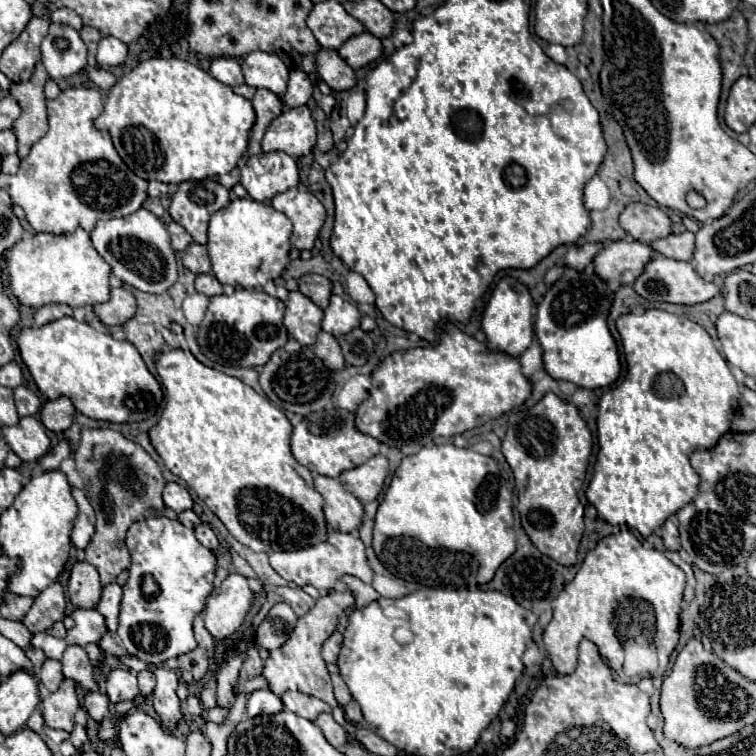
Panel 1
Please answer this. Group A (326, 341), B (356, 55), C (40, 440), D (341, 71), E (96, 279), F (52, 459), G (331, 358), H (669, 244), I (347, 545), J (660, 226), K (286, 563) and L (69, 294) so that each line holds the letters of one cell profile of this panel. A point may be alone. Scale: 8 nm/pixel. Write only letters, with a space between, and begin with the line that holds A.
A G
B
C
D
E L
F
H
I K
J

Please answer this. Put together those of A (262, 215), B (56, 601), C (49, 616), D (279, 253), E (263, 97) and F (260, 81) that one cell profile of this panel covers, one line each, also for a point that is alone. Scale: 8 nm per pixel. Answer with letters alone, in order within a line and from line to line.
A D
B C
E
F

